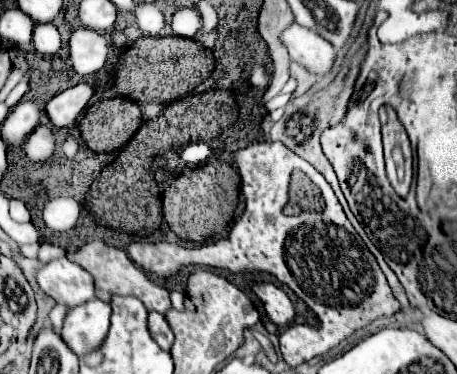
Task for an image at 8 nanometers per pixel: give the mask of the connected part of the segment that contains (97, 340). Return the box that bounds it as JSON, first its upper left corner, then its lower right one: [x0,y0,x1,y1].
[61,299,111,357]

